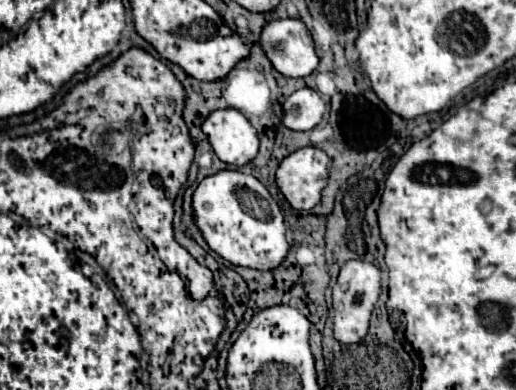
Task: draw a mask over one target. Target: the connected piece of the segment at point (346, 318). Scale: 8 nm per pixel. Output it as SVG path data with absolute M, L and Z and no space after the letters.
M348 260L338 274L336 284L332 286L332 330L334 338L342 344L352 344L364 338L368 330L368 320L372 314L372 308L380 294L380 270L374 264L362 262L362 260Z

